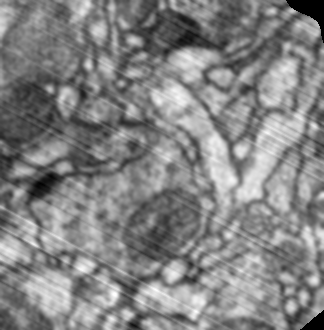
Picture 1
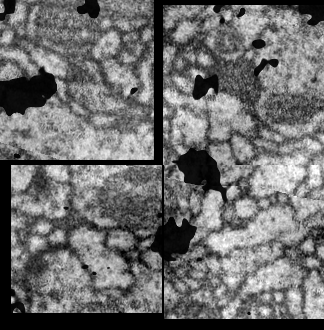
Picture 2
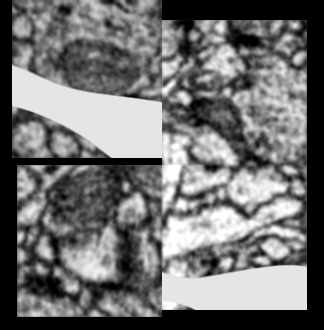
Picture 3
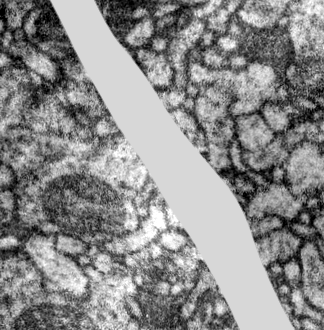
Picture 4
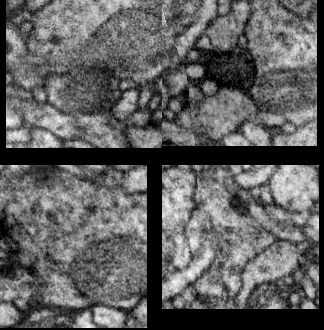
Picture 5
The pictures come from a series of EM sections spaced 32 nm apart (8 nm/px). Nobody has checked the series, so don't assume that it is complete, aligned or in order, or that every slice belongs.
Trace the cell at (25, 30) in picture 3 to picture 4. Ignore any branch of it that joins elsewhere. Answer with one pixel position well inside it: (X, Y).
(2, 176)

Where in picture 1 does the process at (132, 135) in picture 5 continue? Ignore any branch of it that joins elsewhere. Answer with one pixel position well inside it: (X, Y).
(103, 109)

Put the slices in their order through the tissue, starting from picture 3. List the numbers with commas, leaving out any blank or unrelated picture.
3, 1, 2, 4, 5

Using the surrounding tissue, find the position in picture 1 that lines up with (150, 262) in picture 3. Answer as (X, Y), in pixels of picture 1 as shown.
(107, 103)

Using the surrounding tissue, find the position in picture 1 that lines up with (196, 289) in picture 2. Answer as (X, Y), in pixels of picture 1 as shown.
(266, 240)

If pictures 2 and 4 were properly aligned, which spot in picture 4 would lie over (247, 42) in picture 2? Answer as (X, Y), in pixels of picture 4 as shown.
(280, 10)

